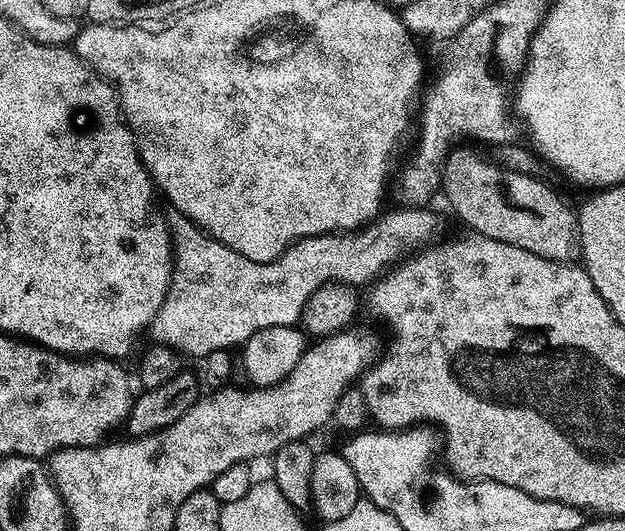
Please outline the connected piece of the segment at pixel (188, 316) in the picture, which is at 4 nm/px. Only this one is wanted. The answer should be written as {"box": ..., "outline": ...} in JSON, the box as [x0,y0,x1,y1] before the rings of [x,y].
{"box":[150,205,436,357],"outline":[[[401,205],[397,211],[385,210],[370,223],[354,231],[341,231],[327,235],[311,235],[289,245],[282,254],[269,263],[250,261],[242,253],[234,253],[217,239],[204,234],[191,219],[176,213],[170,219],[172,240],[172,279],[168,292],[150,324],[152,343],[173,347],[181,356],[205,357],[211,351],[239,348],[254,333],[271,327],[291,327],[301,322],[303,306],[310,295],[327,282],[344,282],[351,285],[369,284],[378,276],[400,263],[409,253],[423,248],[436,231],[436,215],[427,206],[409,207]]]}

